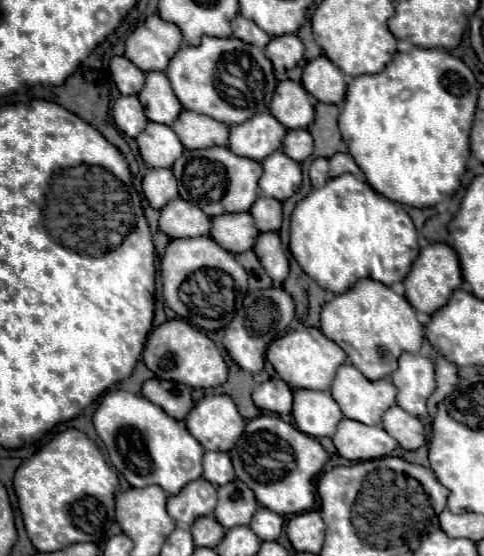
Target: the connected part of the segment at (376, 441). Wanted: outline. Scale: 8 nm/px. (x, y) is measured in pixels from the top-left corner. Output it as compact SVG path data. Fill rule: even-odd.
M349 418L339 422L333 444L339 456L353 462L383 458L397 448L397 440L391 438L381 426L367 426Z

